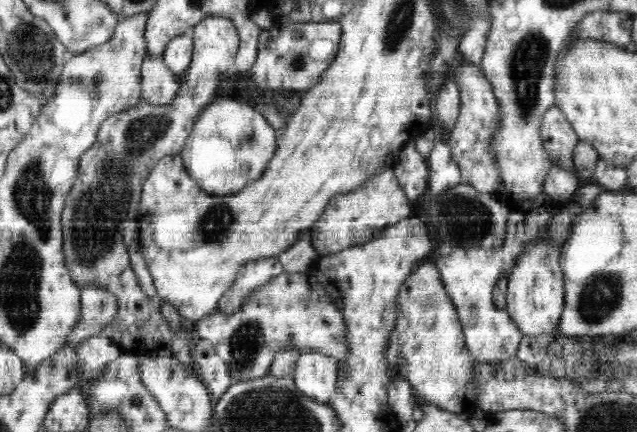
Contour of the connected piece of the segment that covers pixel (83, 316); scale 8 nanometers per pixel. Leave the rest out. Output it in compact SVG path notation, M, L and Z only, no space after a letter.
M88 284L81 289L80 304L78 325L72 329L72 333L68 333L66 339L70 346L78 346L84 339L100 335L118 311L116 296L108 288L96 284Z

